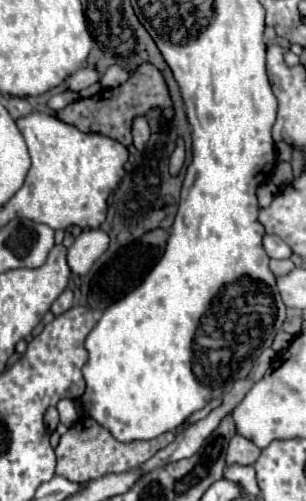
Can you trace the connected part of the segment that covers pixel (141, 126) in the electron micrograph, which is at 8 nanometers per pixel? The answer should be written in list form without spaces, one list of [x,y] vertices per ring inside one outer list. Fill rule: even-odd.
[[[137,117],[135,119],[135,125],[133,125],[133,145],[137,147],[137,151],[143,151],[147,141],[149,141],[149,125],[147,125],[147,119],[145,117]]]

